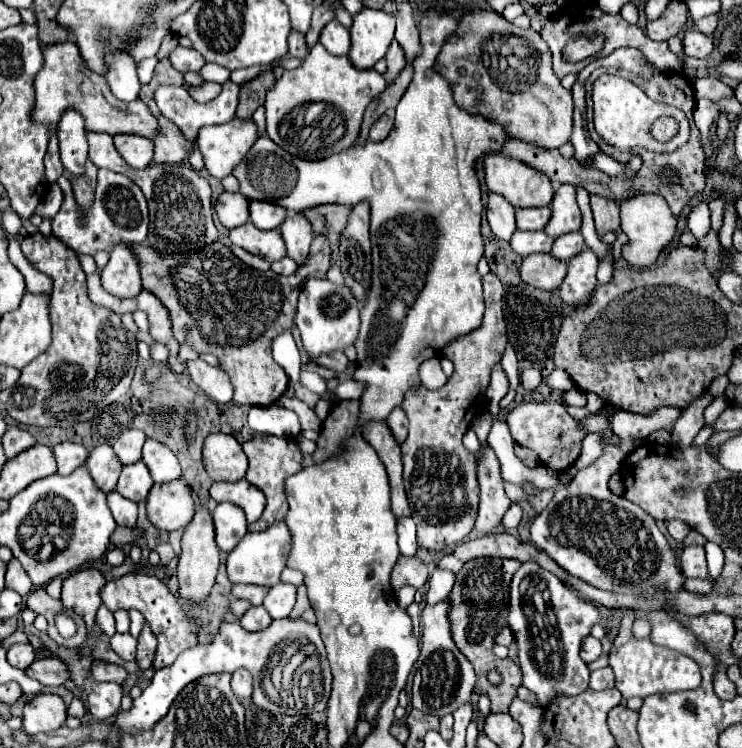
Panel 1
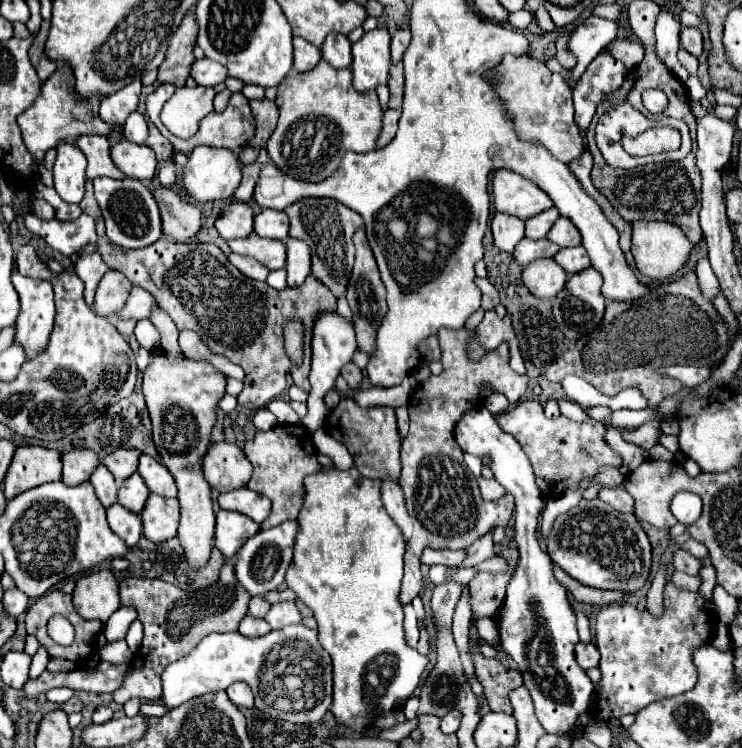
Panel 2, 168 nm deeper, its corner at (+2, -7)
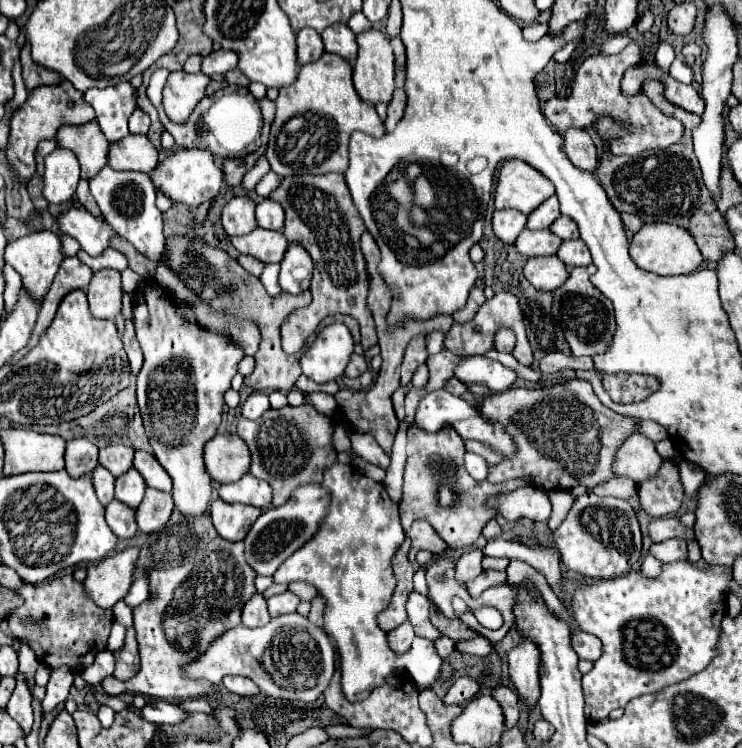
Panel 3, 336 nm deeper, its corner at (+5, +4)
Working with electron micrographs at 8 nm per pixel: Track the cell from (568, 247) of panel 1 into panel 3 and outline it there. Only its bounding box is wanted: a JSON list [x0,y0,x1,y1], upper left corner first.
[557,240,591,268]

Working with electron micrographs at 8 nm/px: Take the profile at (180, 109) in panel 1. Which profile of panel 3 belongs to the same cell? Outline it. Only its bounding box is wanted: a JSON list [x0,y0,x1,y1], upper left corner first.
[147,68,261,160]

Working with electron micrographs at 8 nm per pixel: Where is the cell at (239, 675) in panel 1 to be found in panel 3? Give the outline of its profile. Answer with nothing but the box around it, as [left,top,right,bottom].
[223,676,259,696]

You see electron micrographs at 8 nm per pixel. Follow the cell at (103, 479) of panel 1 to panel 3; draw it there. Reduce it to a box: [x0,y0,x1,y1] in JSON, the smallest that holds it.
[91,464,115,506]

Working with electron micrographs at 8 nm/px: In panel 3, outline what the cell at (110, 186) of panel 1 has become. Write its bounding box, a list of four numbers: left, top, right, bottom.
[89,166,165,260]

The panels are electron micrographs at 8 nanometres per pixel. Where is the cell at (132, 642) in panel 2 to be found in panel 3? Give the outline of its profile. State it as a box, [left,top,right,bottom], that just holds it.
[113,602,133,628]

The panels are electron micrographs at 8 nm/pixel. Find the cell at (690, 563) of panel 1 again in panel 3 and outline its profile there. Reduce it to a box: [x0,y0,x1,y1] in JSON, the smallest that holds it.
[649,538,687,562]

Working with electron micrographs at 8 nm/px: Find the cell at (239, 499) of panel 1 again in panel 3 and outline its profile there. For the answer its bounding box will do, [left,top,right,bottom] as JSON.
[219,474,271,508]

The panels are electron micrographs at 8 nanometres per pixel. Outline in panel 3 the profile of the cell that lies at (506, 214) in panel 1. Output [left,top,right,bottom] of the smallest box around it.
[493,210,527,244]

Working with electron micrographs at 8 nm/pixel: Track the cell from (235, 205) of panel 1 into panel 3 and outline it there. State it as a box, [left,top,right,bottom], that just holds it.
[221,196,257,236]

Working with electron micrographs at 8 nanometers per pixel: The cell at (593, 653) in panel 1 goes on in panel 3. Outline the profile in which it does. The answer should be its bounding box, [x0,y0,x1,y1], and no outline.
[571,632,601,660]

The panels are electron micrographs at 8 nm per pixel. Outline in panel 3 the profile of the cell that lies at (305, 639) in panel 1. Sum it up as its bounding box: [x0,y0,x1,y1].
[181,614,335,702]

